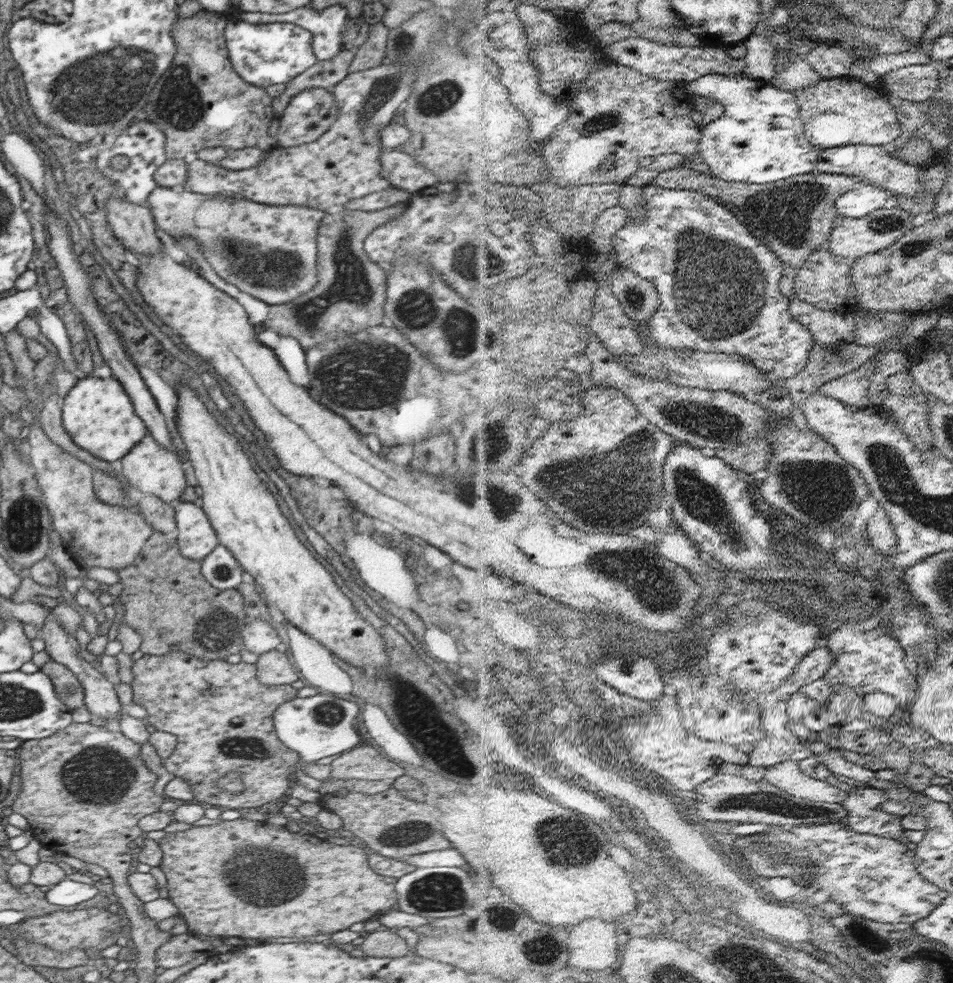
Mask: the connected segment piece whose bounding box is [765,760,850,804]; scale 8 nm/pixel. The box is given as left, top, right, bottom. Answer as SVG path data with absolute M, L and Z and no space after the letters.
M786 760L776 763L770 767L765 773L765 779L770 780L774 786L790 792L792 796L800 796L800 798L808 798L809 800L816 800L825 803L843 803L848 800L850 796L848 787L845 784L847 780L834 779L834 780L817 780L810 777L801 771L799 764L794 760Z

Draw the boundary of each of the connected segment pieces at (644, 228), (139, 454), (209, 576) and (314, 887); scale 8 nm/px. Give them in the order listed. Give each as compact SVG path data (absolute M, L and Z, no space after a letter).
M649 183L644 186L646 221L636 221L629 219L629 223L612 238L614 246L614 266L630 268L634 272L642 275L644 278L653 280L660 290L662 296L662 304L660 310L656 311L654 318L644 324L638 320L632 320L636 323L636 328L640 331L640 336L643 340L650 339L650 342L656 342L662 347L672 347L674 349L696 349L706 352L725 352L725 353L740 353L744 357L754 361L760 369L766 372L768 379L772 379L774 383L786 385L788 379L795 377L807 368L810 362L812 348L816 344L812 329L809 329L800 319L797 319L791 311L791 301L788 296L784 296L782 292L782 276L784 276L785 260L763 240L760 235L756 235L748 224L742 222L742 217L733 208L727 207L726 204L720 203L712 197L712 194L696 189L690 190L670 190L670 188L662 188Z
M148 433L118 462L120 473L136 495L154 495L164 502L176 504L188 485L182 468L183 461L178 458L177 452L166 449Z
M219 545L201 560L201 573L210 585L226 590L239 586L244 570L232 553Z
M242 817L223 821L209 826L195 826L188 830L170 832L158 841L163 852L163 859L160 864L162 872L166 874L168 883L169 900L178 908L179 915L184 918L188 925L189 933L195 936L200 934L211 939L221 939L228 942L244 938L272 938L272 942L292 942L292 938L312 938L320 934L330 934L340 930L346 930L355 923L365 923L375 916L388 912L397 903L395 885L397 880L386 876L382 872L374 872L368 863L369 852L360 843L354 842L351 845L336 845L324 841L318 837L299 833L289 832L284 826L277 826L264 821L252 821Z

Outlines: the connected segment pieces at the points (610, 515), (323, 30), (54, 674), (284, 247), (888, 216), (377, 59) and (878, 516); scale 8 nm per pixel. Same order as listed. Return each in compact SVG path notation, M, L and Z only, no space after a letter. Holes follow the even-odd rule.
M596 385L587 390L583 404L585 410L577 420L556 422L544 437L533 443L519 468L525 484L564 521L591 534L615 534L626 528L649 524L652 512L662 502L664 466L677 439L660 426L652 424L622 391Z
M311 5L280 13L244 12L242 20L250 24L291 22L312 33L312 48L318 61L329 60L343 49L342 40L350 18L343 5L332 5L315 10Z
M50 660L39 668L39 670L52 679L57 696L70 710L85 705L84 688L82 688L80 680L78 680L76 674L69 668L66 668L64 664Z
M157 186L147 200L158 230L192 236L204 248L204 258L218 276L268 305L292 302L318 282L316 236L324 211L308 206L270 206L234 195L198 194L185 186ZM274 230L272 236L296 236L296 242L270 242Z
M900 207L890 208L890 210L882 208L874 211L873 214L864 216L864 218L852 218L850 216L842 218L827 244L830 245L834 254L848 258L850 263L854 265L863 256L894 246L914 228L916 228L914 213Z
M381 22L370 26L370 35L364 44L355 51L349 73L362 71L382 65L386 54L389 29Z
M881 506L867 525L866 534L870 545L886 556L894 556L901 539L888 509Z

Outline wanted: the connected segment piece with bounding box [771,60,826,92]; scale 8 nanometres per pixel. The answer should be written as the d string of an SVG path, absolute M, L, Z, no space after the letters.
M798 60L784 71L778 70L771 83L781 89L796 92L796 89L810 87L822 79L826 78L814 69L809 61Z

